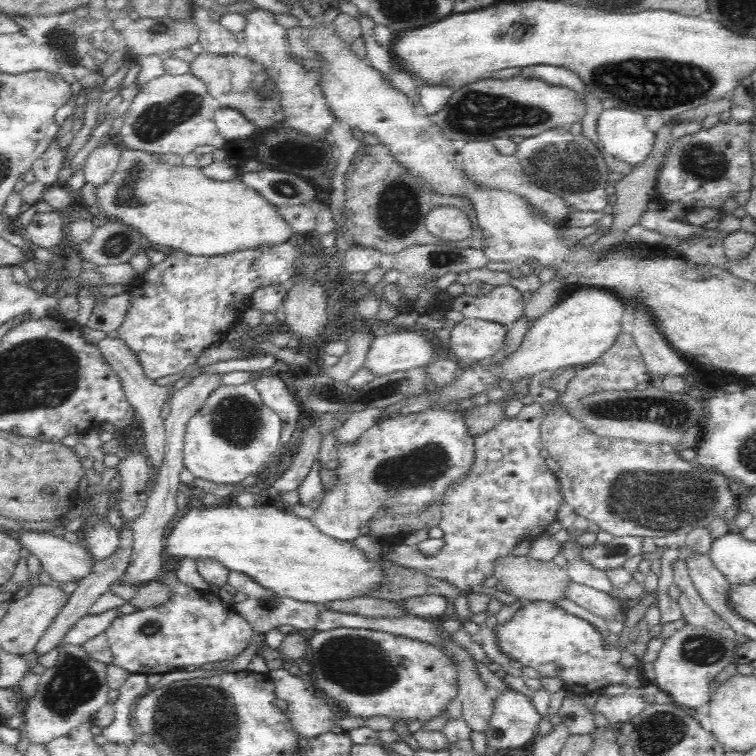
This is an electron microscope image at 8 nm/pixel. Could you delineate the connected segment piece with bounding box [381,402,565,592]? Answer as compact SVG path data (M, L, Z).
M534 402L523 405L518 416L474 436L476 456L471 473L443 496L439 526L444 531L445 545L438 554L414 554L403 542L384 542L381 560L414 568L470 592L492 574L494 560L510 556L518 542L544 535L544 530L557 520L565 498L559 478L540 457L542 408Z

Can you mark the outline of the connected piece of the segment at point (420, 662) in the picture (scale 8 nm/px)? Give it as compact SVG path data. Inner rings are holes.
M335 628L315 632L308 650L312 651L318 690L322 688L326 697L334 699L350 717L366 720L384 716L393 724L414 720L426 724L457 700L456 667L436 645L387 632Z

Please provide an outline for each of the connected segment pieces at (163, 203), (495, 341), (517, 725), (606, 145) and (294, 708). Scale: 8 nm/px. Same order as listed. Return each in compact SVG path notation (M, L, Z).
M121 147L120 151L116 172L106 184L95 190L100 206L98 213L138 229L147 243L193 256L219 256L256 250L260 246L288 244L295 234L290 223L282 219L279 206L270 204L262 194L248 188L240 178L235 181L215 181L202 174L202 169L197 166L171 166L161 162L159 156L141 150Z
M465 318L451 328L448 352L460 368L471 362L485 362L502 348L507 325L482 318Z
M514 690L500 693L483 731L487 751L524 746L538 733L540 720L532 698Z
M617 108L603 110L597 120L598 145L603 153L612 154L616 160L636 166L646 160L652 152L656 133L648 128L641 113L630 109Z
M286 669L268 672L276 698L286 701L286 719L298 739L312 739L335 726L332 707L308 692L308 683Z

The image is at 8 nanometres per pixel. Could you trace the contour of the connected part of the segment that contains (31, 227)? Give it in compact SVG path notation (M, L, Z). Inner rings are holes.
M58 211L37 212L25 230L23 238L28 243L52 250L62 241L66 220Z

